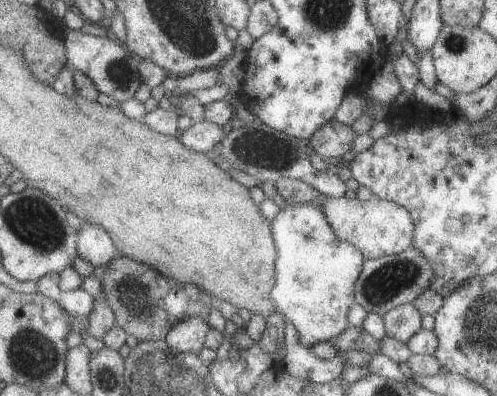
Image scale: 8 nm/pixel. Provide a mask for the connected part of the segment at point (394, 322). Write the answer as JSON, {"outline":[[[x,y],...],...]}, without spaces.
{"outline":[[[413,302],[394,308],[384,316],[387,336],[408,343],[421,331],[423,317]]]}

